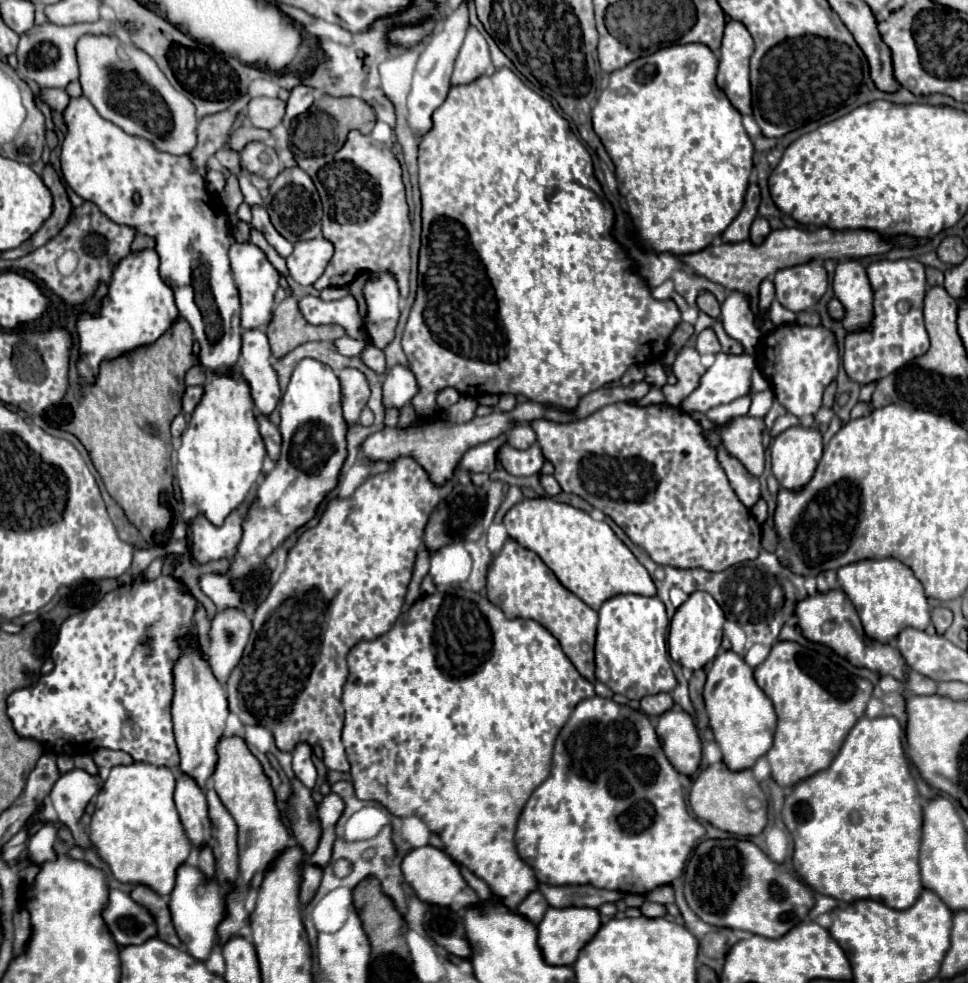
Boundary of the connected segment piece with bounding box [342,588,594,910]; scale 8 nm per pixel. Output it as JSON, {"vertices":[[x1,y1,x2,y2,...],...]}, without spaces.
{"vertices":[[450,588,446,592,434,592,430,596,418,598,406,614,398,616,392,630,388,630,384,636,380,636,378,640,356,644,348,656,348,668,350,668,350,676,348,682,344,684,344,698,342,698,346,710,342,742,346,746,346,758,350,762,350,776,356,796,360,800,380,802,384,808,388,808,392,814,400,818,404,816,422,818,426,826,440,836,440,840,446,846,446,854,450,858,454,858,458,864,466,866,480,880,484,880,490,886,492,894,506,908,516,910,516,906,520,904,520,900,524,900,524,896,528,896,528,892,538,890,538,880,534,876,534,870,516,852,516,844,514,844,516,822,534,788,540,786,550,776,552,748,560,728,566,724,570,712,580,700,594,696,592,682,580,676,580,672,562,652,558,640,544,626,540,626,534,620,522,620,522,618,508,620,504,612,494,604,490,604,486,596,462,588]]}

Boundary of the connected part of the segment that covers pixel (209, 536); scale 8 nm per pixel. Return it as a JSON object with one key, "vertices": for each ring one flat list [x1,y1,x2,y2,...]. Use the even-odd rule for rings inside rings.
{"vertices":[[254,494,240,504,222,526,214,526,202,514,190,522,190,542,192,542,192,558,200,564,220,560,220,558,234,558,236,548,242,540,242,524,248,516,248,510,254,502]]}

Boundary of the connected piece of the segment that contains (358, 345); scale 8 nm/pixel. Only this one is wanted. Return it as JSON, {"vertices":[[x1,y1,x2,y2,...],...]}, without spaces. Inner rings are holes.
{"vertices":[[342,336,342,338,336,338,334,340,334,346,340,354,344,356,358,356,362,350,364,350,364,342,360,340,352,340,348,336]]}

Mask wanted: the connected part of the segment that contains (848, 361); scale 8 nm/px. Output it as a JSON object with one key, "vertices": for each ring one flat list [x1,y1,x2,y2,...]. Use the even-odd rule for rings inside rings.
{"vertices":[[876,260,868,266,868,278,874,290,874,330,868,332,866,338,852,338,852,334,848,334,842,356,848,378,862,386,880,380,916,356,922,356,930,344,922,318,922,302,926,294,924,266,918,260],[898,300,902,300,902,308,898,308]]}

